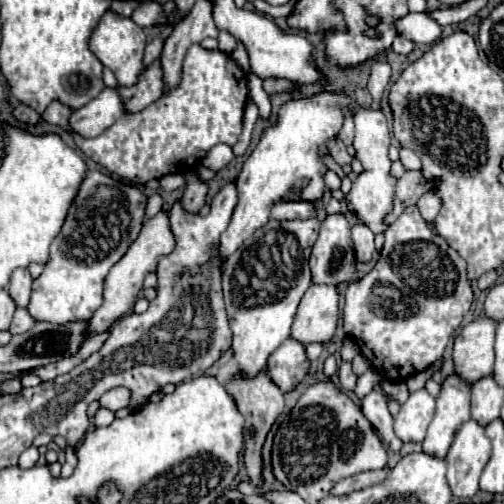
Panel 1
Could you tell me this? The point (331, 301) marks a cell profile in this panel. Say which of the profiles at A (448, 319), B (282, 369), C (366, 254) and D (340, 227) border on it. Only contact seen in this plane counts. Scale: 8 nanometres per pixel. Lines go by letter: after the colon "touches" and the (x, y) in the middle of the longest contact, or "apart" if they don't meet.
A: touches (340, 309)
B: touches (298, 341)
C: apart
D: touches (325, 283)

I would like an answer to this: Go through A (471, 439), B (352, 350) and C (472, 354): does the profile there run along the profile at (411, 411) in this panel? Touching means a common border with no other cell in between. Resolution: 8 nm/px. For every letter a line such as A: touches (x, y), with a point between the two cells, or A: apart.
A: apart
B: apart
C: apart

